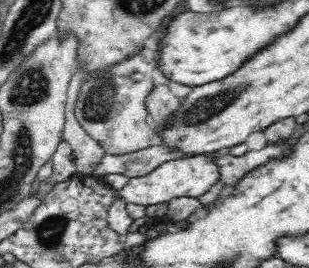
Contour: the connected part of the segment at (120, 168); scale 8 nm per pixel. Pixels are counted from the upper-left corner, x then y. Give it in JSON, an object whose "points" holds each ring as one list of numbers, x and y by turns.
{"points":[[154,142,151,147,125,155,106,153,94,169,94,176,103,177,108,174,125,175,128,178,146,176,152,170,156,170,160,164,194,155,196,154,185,154,181,150]]}

